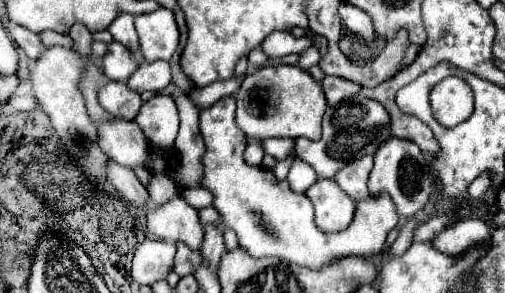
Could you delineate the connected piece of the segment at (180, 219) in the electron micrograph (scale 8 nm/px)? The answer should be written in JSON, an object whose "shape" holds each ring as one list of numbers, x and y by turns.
{"shape":[[183,197,155,207,147,213,147,229,163,241,181,241,193,251,201,251,205,231,199,221,199,211,193,209]]}

